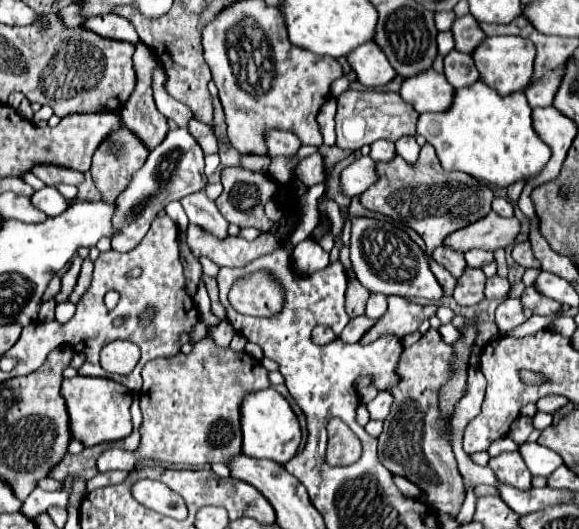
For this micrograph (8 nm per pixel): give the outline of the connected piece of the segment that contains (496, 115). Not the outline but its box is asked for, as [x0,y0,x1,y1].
[416,80,550,188]

